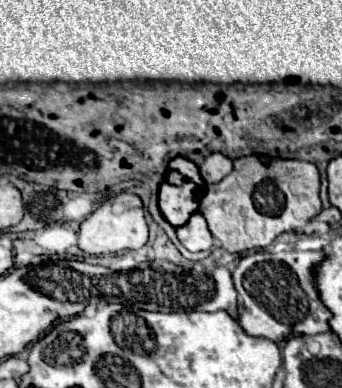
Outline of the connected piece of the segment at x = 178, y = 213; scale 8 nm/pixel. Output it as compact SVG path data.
M176 158L170 164L168 176L160 186L158 206L162 216L174 228L186 224L186 220L198 210L204 192L206 184L202 182L198 168L186 158Z

